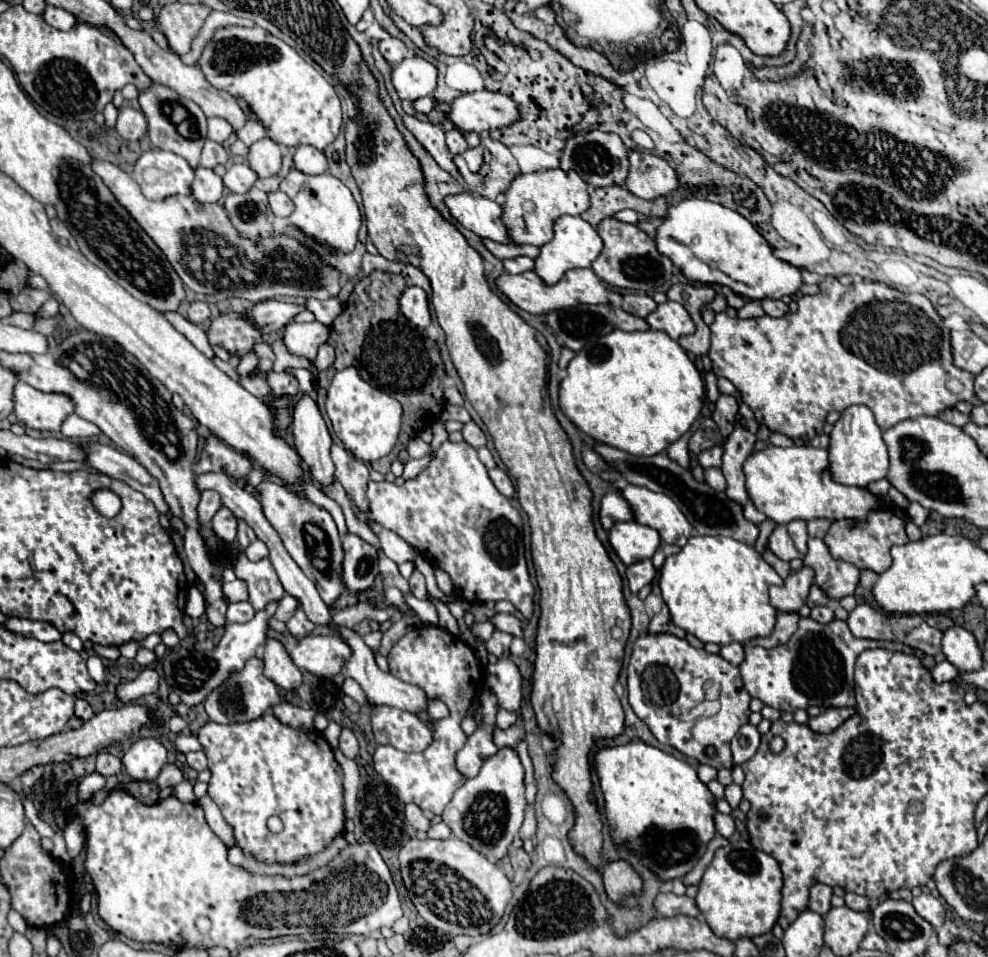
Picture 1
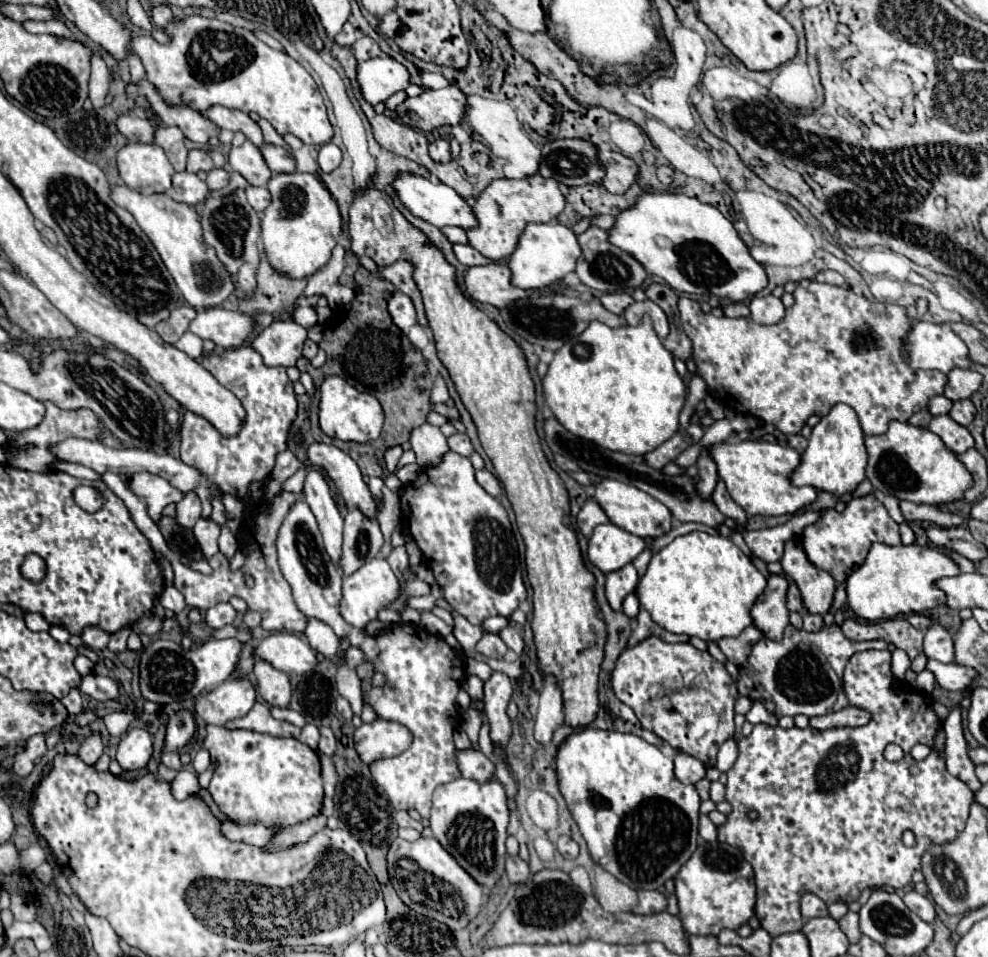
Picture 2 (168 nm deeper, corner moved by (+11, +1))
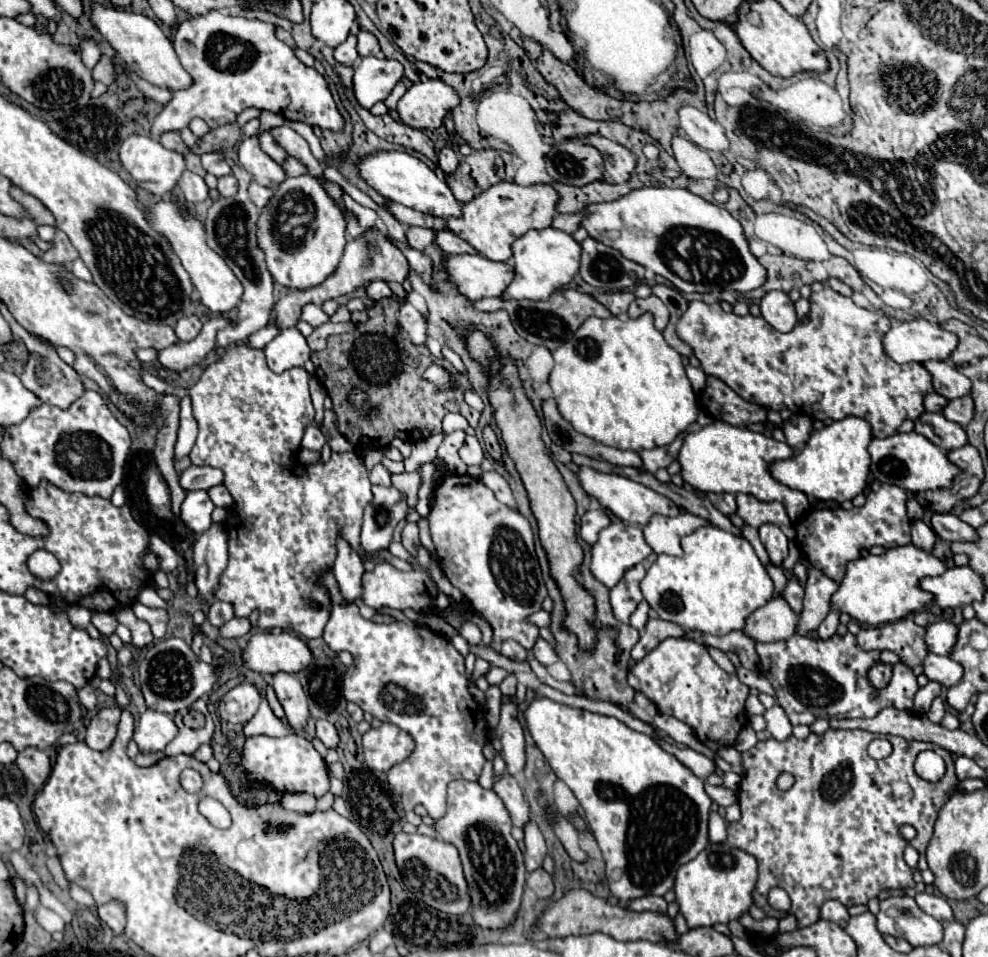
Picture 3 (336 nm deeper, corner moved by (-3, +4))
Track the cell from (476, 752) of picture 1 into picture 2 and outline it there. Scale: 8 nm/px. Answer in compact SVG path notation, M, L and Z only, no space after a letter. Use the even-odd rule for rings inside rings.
M473 747L457 751L455 757L457 757L457 765L459 765L461 775L467 779L475 779L479 783L485 783L495 773L495 763Z

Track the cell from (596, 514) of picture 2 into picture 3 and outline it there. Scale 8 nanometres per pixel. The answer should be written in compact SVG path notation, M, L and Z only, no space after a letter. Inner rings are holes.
M595 508L595 510L587 510L583 516L581 516L581 524L579 524L579 536L587 542L587 544L595 544L599 532L603 528L607 528L611 524L609 516L601 510L601 508Z

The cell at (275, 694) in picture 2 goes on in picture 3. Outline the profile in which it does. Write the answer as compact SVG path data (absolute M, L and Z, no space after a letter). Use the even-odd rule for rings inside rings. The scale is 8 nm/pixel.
M279 672L273 676L273 688L285 710L285 720L289 728L293 728L295 732L301 732L307 726L309 708L307 708L307 696L299 680L293 674Z

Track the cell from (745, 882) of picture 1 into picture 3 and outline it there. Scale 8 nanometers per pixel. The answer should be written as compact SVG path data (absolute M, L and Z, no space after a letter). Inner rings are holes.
M707 844L707 848L683 864L675 874L675 900L679 904L679 912L685 916L689 928L713 926L717 922L727 924L729 920L737 920L741 914L749 910L753 904L753 888L757 882L757 860L739 850L729 848L727 844Z

